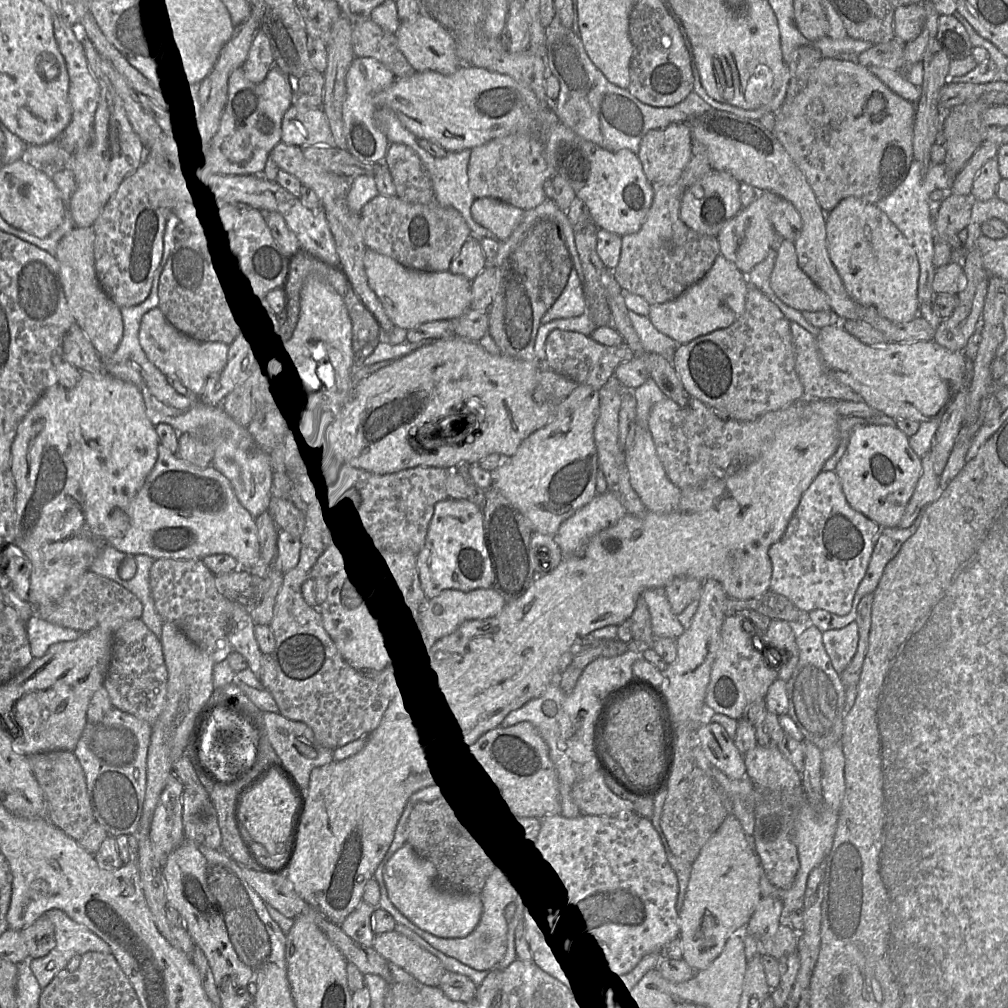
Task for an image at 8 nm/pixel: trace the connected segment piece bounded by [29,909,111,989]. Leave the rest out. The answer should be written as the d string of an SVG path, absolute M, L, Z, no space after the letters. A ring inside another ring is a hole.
M59 909L47 911L46 916L54 925L56 945L44 957L29 960L32 972L42 989L63 969L75 955L96 951L111 953L109 945L86 926L72 920Z

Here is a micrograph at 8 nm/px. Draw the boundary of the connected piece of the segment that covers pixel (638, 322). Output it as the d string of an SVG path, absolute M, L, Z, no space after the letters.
M631 311L628 314L643 348L647 352L657 353L666 359L672 359L678 344L659 332L653 326L648 316L641 316Z

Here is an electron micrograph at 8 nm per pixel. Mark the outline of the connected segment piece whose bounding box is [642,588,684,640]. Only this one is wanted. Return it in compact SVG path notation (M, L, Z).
M663 588L647 589L642 593L642 597L650 613L651 629L654 637L677 640L684 632L684 628L677 615L673 613L665 590Z

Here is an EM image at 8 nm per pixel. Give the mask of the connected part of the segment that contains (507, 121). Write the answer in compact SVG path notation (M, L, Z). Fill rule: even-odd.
M462 65L456 72L450 75L443 75L435 71L415 72L409 77L395 79L395 81L388 88L376 94L375 103L380 107L388 107L393 110L402 125L410 132L412 132L418 139L425 139L436 143L445 149L448 153L458 152L464 149L471 150L472 148L480 146L492 139L512 134L527 135L535 139L542 145L544 159L546 160L548 166L552 169L553 175L549 179L553 180L557 174L562 176L573 188L575 196L586 204L590 219L597 225L597 227L599 229L603 229L610 233L616 234L619 237L637 232L644 223L647 213L651 207L654 195L652 184L647 180L643 172L642 164L634 152L628 149L611 152L578 136L571 129L559 121L553 107L549 107L546 104L541 104L541 102L536 98L532 91L520 85L510 76L491 72L486 69L473 67L470 65Z

